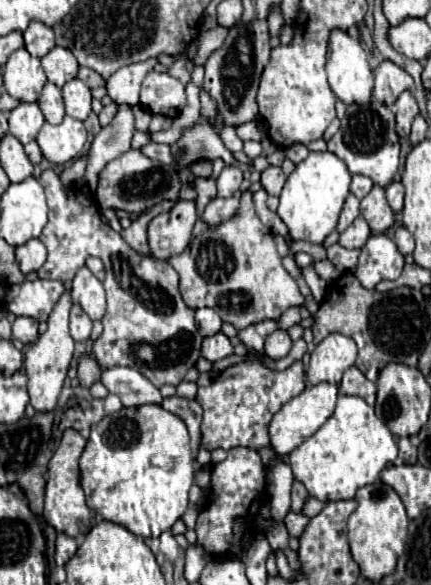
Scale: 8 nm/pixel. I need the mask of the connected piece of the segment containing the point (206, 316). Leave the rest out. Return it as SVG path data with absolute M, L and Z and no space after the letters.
M209 307L197 309L197 311L195 311L195 321L197 321L199 333L201 333L203 337L211 337L211 335L219 333L219 331L221 331L221 323L223 323L221 317L219 317L213 309L209 309Z

